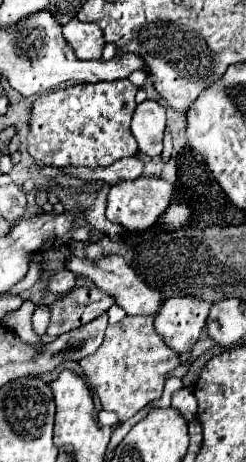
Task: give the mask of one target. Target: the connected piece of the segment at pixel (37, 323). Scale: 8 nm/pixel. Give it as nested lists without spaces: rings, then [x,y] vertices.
[[[38,303],[34,313],[32,313],[32,327],[36,335],[44,335],[46,327],[48,327],[48,319],[50,319],[50,305],[46,303]]]

